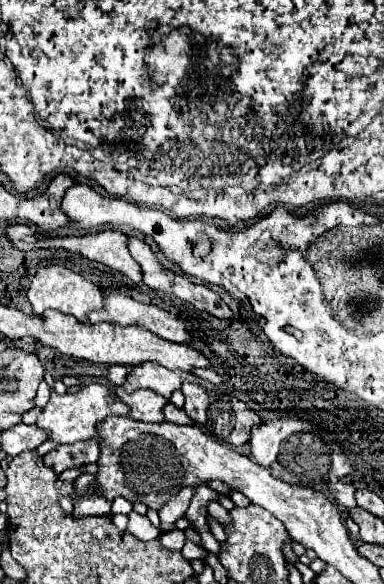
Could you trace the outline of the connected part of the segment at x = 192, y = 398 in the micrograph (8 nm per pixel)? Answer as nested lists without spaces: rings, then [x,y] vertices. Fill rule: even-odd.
[[[184,381],[180,391],[184,393],[186,397],[186,405],[184,405],[184,411],[200,425],[206,423],[206,411],[208,411],[208,405],[210,405],[210,397],[208,397],[208,389],[198,385],[198,383],[190,383],[190,381]]]

